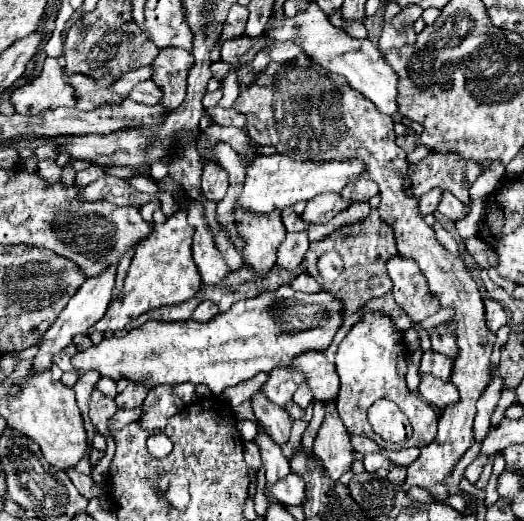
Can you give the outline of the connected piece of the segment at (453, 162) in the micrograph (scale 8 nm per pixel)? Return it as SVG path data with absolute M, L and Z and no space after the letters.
M429 153L419 163L409 163L407 193L421 197L435 187L451 191L459 201L469 201L469 187L483 173L477 161L463 161L455 153Z

